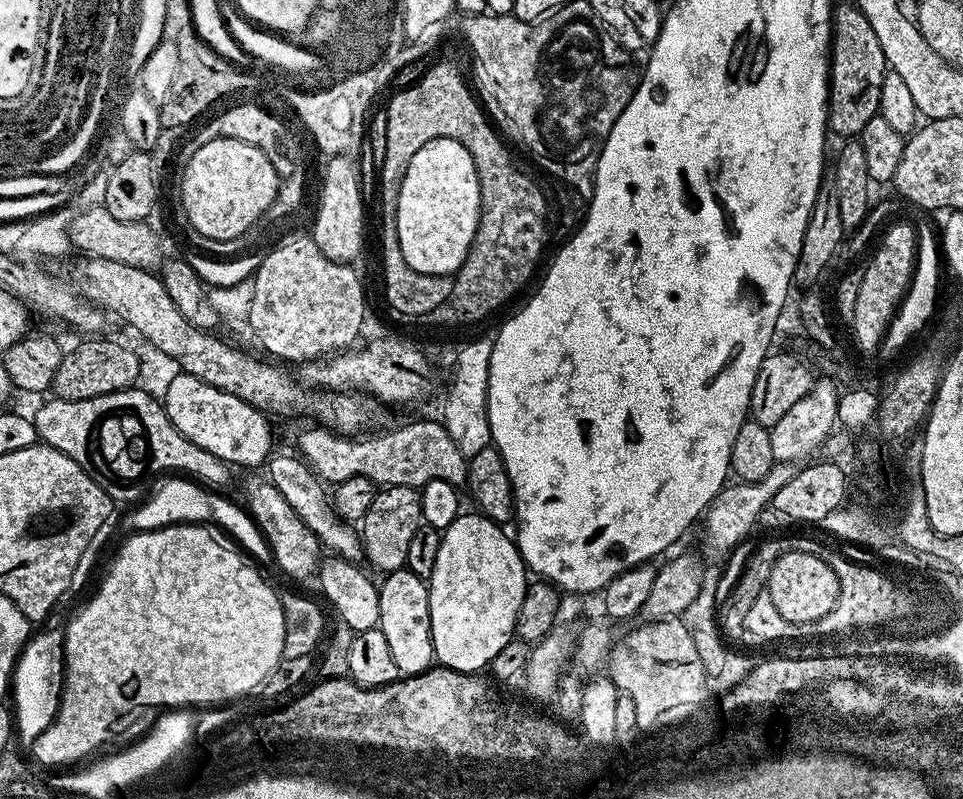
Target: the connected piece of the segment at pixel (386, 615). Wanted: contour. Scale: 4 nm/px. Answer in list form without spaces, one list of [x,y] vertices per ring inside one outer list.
[[[408,567],[387,573],[379,581],[380,597],[378,610],[380,622],[378,627],[386,634],[386,643],[390,645],[390,655],[394,657],[394,666],[398,666],[400,676],[416,676],[419,672],[433,667],[436,651],[430,628],[430,598],[428,585],[418,574]]]

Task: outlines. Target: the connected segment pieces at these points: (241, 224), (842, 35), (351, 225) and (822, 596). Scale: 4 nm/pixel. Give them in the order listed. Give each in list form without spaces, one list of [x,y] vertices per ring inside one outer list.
[[[230,138],[206,142],[206,146],[195,152],[183,167],[184,177],[180,180],[178,200],[186,208],[191,225],[199,234],[204,234],[209,239],[222,239],[227,242],[257,227],[261,223],[259,220],[263,221],[267,217],[268,208],[279,194],[281,179],[274,166],[268,161],[266,154],[262,154],[262,150],[246,142]]]
[[[837,3],[832,25],[832,51],[828,69],[828,126],[840,138],[856,138],[880,110],[880,90],[886,71],[882,47],[874,29],[855,3]]]
[[[334,156],[324,168],[324,185],[320,188],[320,209],[316,212],[316,221],[312,224],[310,235],[313,242],[330,258],[339,264],[355,261],[355,256],[364,248],[364,196],[360,193],[360,176],[351,164],[348,156]]]
[[[788,553],[774,561],[766,589],[770,594],[771,601],[774,602],[775,609],[782,614],[782,618],[788,623],[799,626],[805,626],[805,624],[819,625],[820,620],[826,618],[826,614],[830,614],[830,610],[834,610],[840,597],[838,575],[821,558],[810,553]]]

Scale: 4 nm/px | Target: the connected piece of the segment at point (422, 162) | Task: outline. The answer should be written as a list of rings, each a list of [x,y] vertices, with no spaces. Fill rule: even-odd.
[[[438,138],[434,142],[426,142],[426,146],[422,146],[422,150],[410,158],[410,166],[406,166],[406,178],[398,190],[396,221],[402,258],[406,258],[406,266],[418,274],[452,276],[464,265],[480,221],[480,187],[474,158],[470,150],[462,146],[462,142]]]

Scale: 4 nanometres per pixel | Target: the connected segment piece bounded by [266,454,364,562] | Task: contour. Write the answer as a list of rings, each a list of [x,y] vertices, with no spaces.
[[[273,455],[266,465],[266,476],[278,488],[280,494],[289,502],[291,509],[302,518],[303,522],[314,532],[319,543],[331,553],[343,560],[360,562],[364,560],[364,545],[360,542],[359,531],[349,521],[340,519],[332,508],[329,489],[303,459],[292,456]]]

